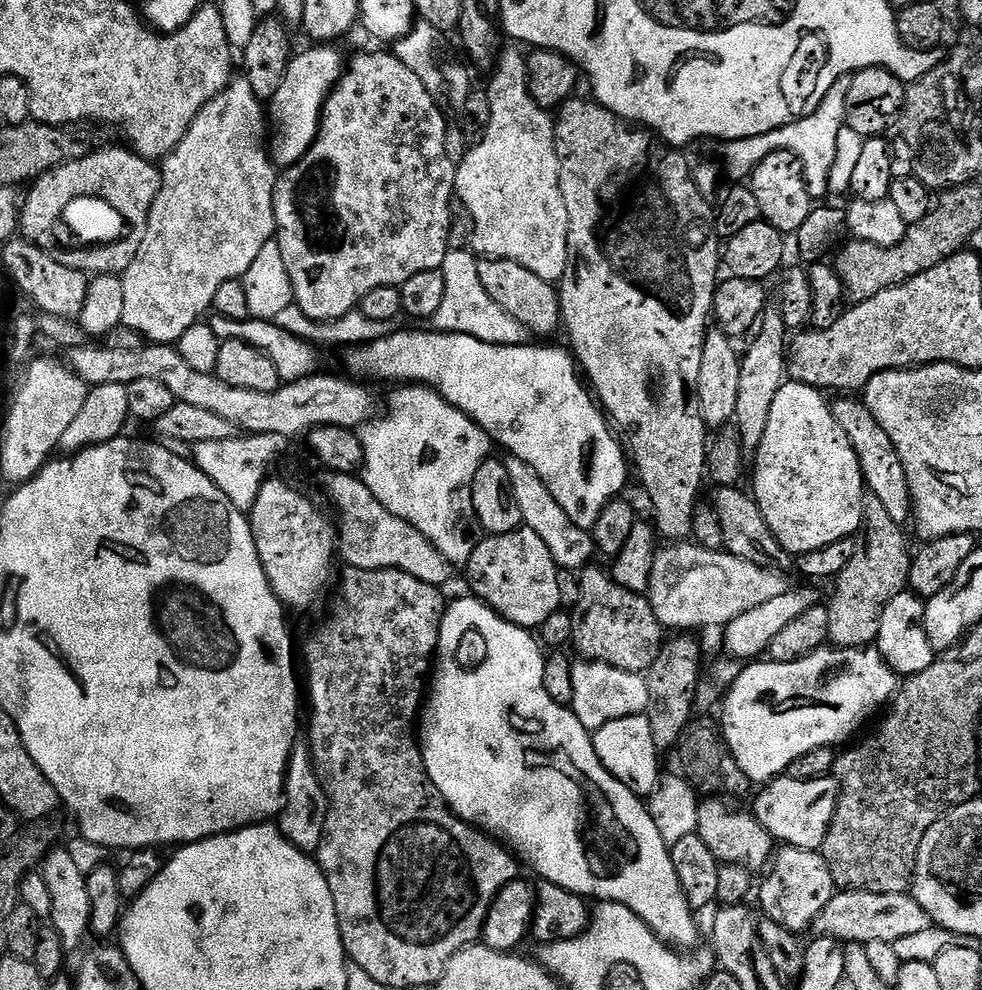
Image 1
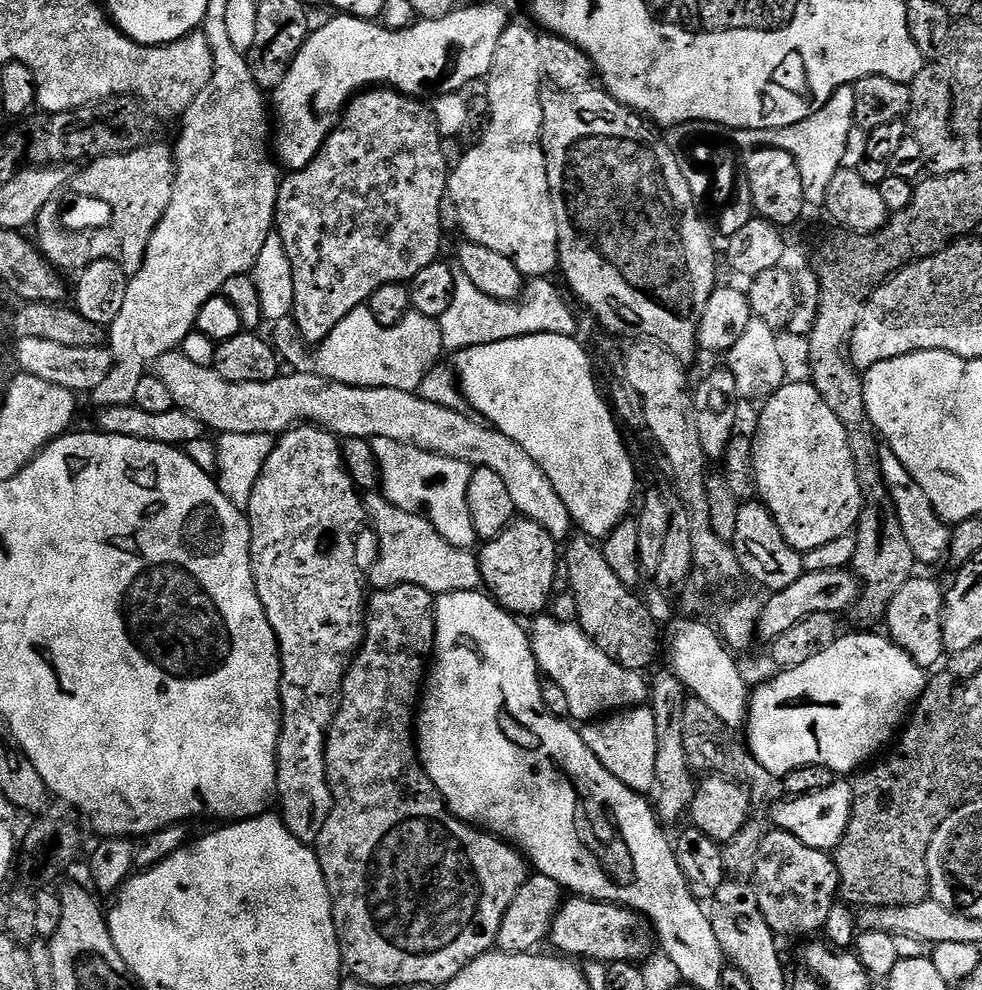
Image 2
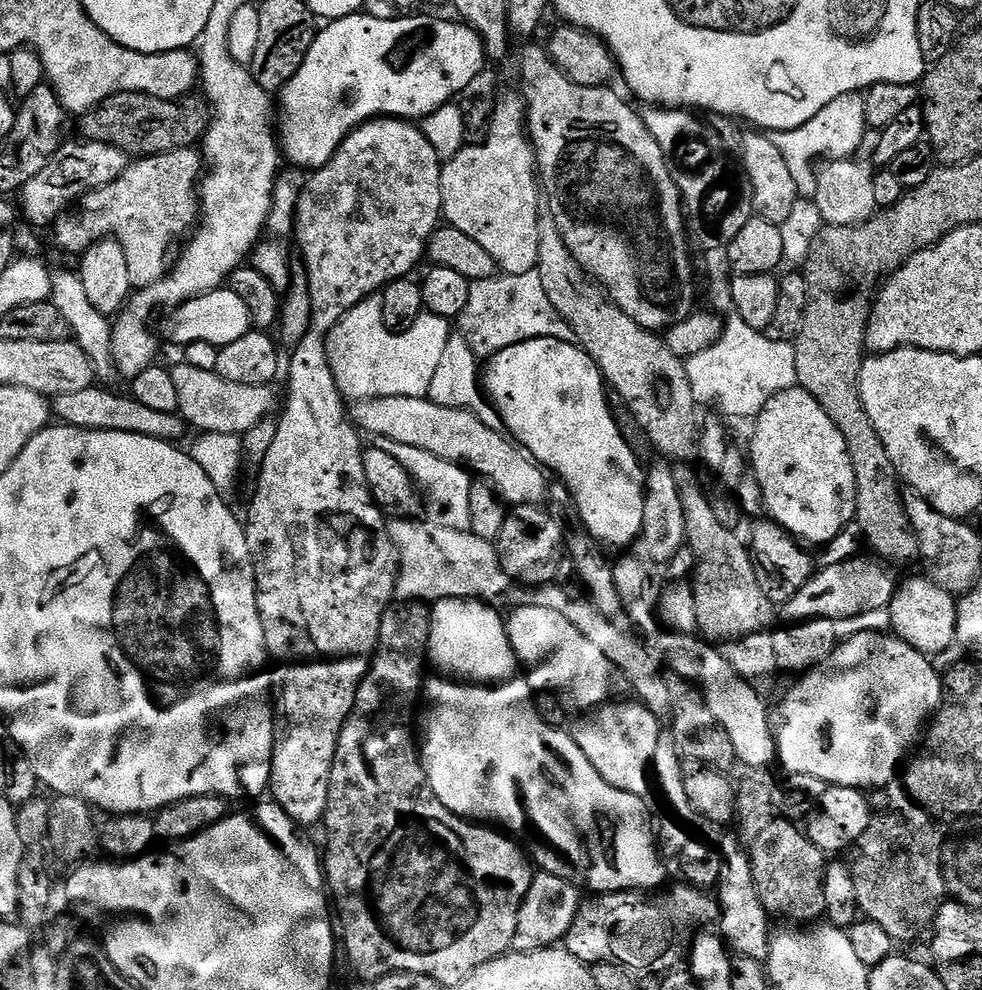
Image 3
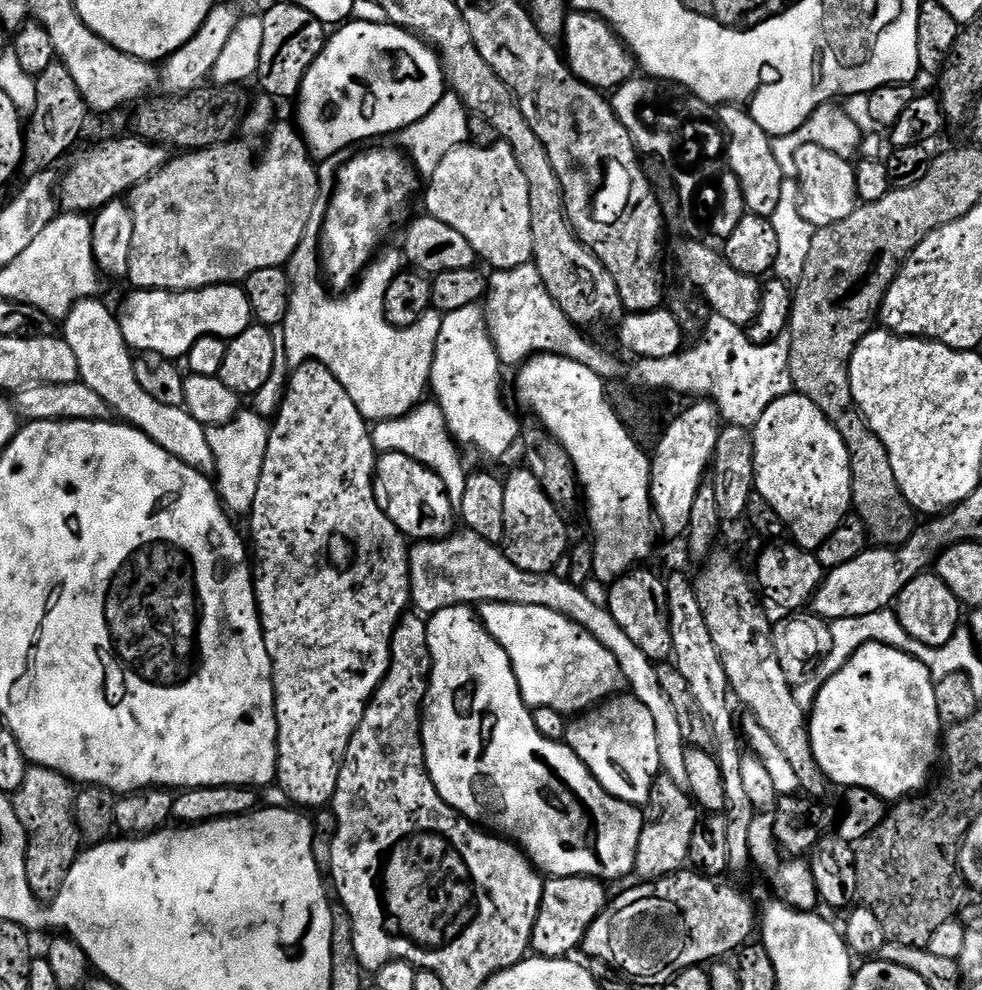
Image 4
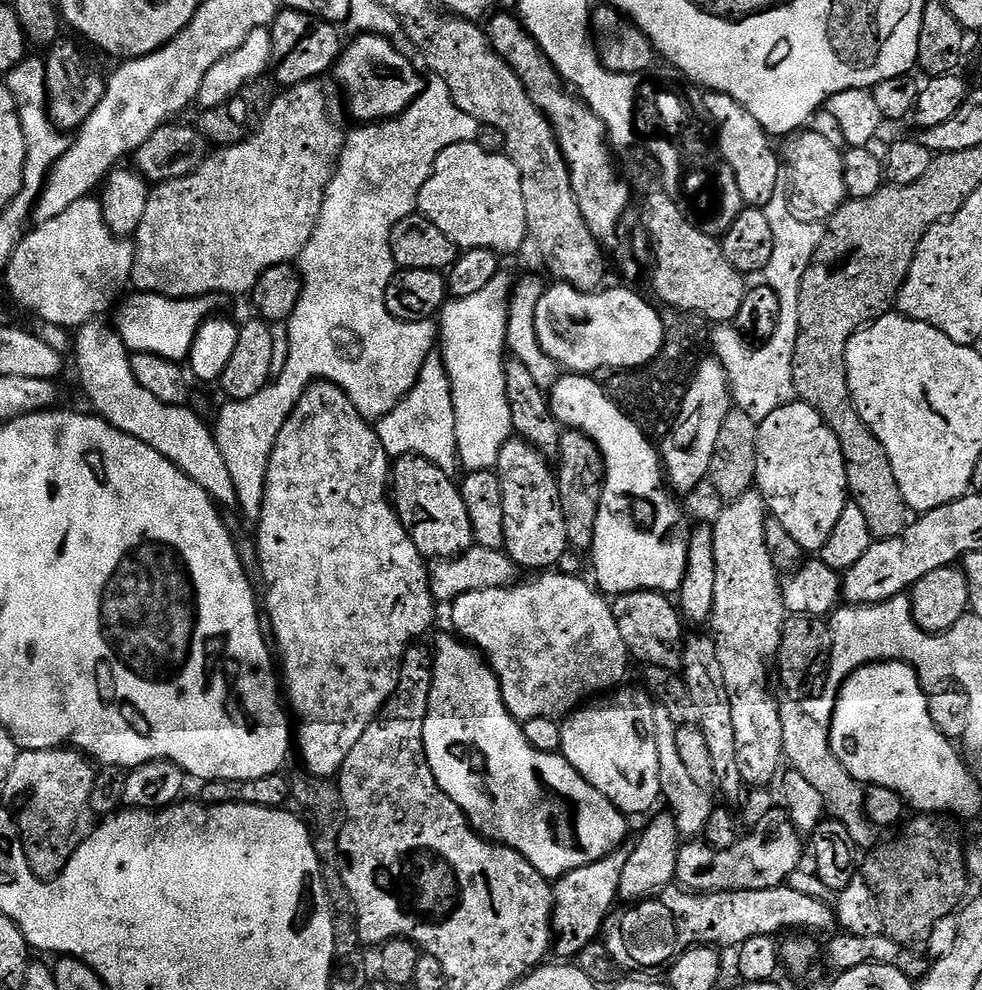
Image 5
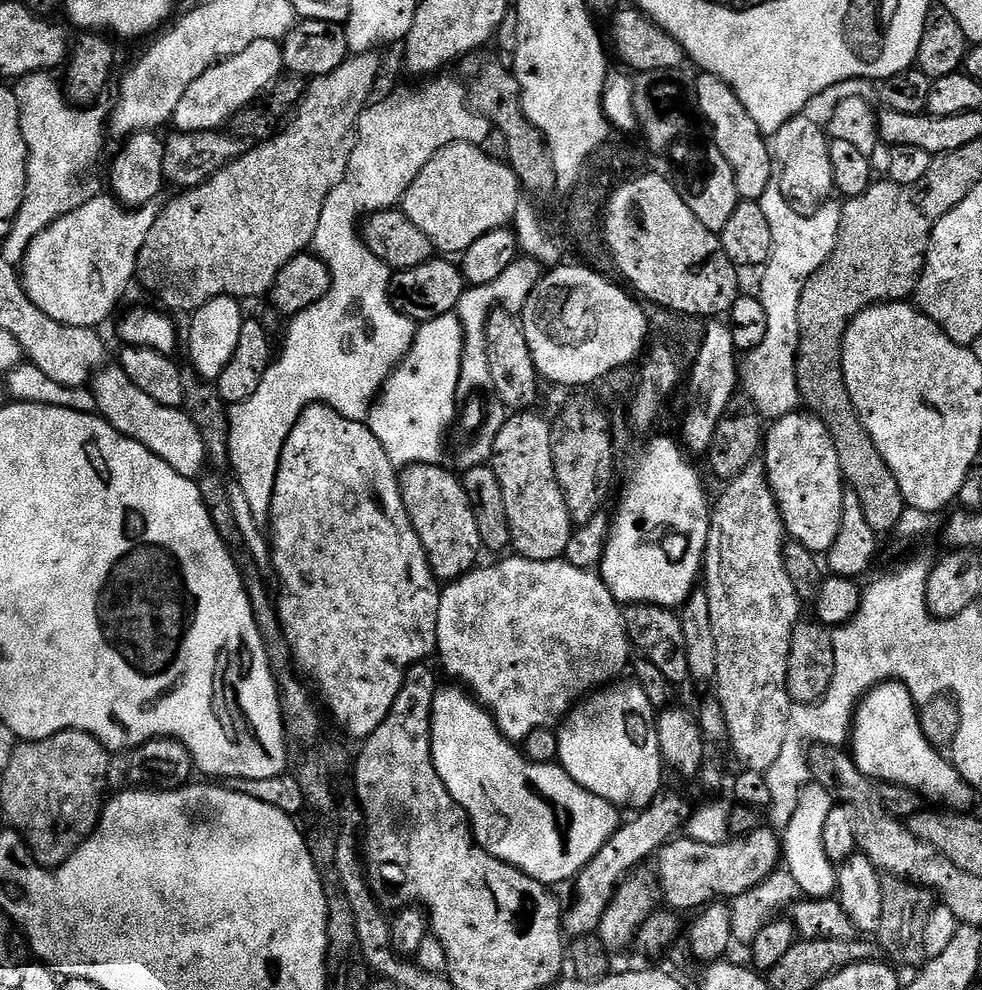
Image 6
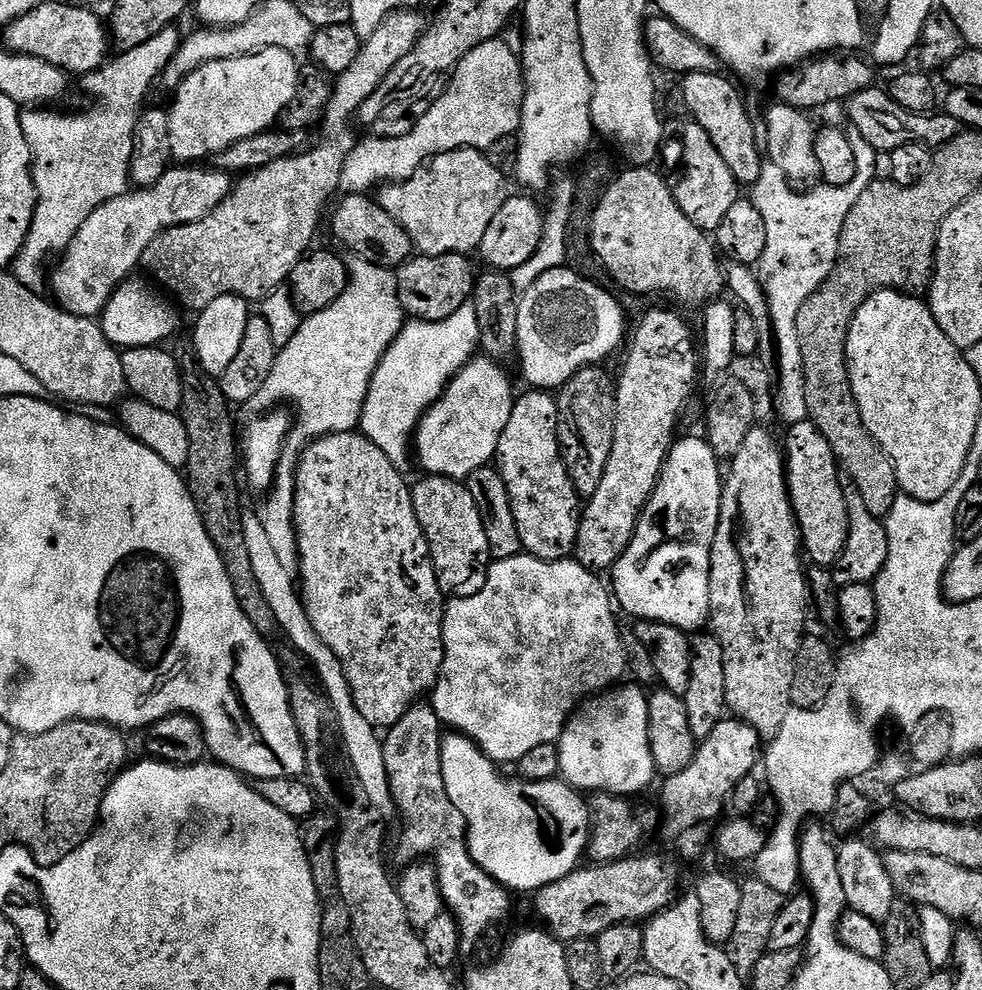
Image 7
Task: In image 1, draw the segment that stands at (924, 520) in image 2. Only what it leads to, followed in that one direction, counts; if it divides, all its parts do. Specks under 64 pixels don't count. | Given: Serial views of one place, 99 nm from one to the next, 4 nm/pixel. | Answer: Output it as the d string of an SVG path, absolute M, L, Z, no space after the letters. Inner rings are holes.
M848 394L836 399L840 400L831 401L832 413L838 426L842 426L842 430L846 430L846 438L850 438L850 442L854 446L854 454L858 454L865 489L874 498L882 501L882 507L890 513L890 518L894 518L894 522L898 522L901 526L907 525L907 520L909 523L913 519L912 495L910 486L906 482L906 470L902 470L902 458L898 458L898 450L894 450L894 442L890 442L886 430L882 430L882 426L878 426L878 418L874 418L874 414L870 414L863 399L853 398Z

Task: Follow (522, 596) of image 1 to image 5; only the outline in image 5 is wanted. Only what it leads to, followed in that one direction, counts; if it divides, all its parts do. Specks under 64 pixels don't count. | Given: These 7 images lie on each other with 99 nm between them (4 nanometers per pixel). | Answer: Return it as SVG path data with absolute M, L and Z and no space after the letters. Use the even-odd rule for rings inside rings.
M519 438L506 440L497 456L495 474L502 486L502 514L506 518L506 538L504 548L508 557L521 569L552 570L557 567L560 557L569 548L566 534L566 519L562 512L562 502L559 501L559 482L557 473L549 457L543 456L534 446L530 446Z

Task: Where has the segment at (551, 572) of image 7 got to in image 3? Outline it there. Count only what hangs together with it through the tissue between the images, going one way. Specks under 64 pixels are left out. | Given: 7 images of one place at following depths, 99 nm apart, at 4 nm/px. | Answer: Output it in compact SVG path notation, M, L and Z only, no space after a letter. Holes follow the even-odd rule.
M542 606L513 608L510 615L506 627L512 649L516 651L516 659L522 665L529 685L537 693L551 693L559 697L564 708L577 708L580 714L595 710L613 699L612 691L618 681L616 667L602 650L596 649L582 635L578 626L562 618L562 614L554 614L554 610L542 610Z

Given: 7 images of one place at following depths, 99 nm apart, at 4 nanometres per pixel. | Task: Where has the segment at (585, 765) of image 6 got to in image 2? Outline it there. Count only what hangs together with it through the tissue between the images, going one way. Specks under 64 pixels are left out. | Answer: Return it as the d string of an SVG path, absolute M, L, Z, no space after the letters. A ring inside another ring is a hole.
M637 706L615 714L605 715L595 722L583 725L582 735L586 746L627 788L641 794L651 793L654 780L654 758L658 754L658 738L654 734L654 714L651 707Z

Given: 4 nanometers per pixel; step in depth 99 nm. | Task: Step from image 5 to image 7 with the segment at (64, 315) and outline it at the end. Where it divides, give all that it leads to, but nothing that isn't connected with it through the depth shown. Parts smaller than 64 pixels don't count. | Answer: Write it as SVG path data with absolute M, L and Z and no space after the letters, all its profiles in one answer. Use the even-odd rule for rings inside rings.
M208 166L169 167L168 171L162 174L162 178L149 188L137 187L123 196L98 206L98 210L94 210L94 214L86 218L86 222L82 224L82 230L74 234L70 246L59 257L60 269L57 270L56 277L53 280L51 277L50 280L50 292L52 288L51 295L55 303L75 316L99 317L118 285L129 279L135 273L132 272L135 268L141 267L146 246L150 246L150 242L154 242L158 234L174 226L186 226L204 220L206 214L213 212L231 194L234 187L233 177L218 167L204 167Z

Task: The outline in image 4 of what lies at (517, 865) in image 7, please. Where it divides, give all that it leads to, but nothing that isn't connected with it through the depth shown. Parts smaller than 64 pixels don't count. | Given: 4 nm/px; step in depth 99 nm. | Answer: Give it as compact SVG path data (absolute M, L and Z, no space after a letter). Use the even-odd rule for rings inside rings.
M459 604L443 608L431 613L427 617L427 621L432 670L428 674L428 692L424 695L420 740L424 743L424 761L438 794L442 794L444 801L453 810L472 821L473 824L483 826L488 830L495 830L515 841L524 855L536 865L545 877L590 876L593 880L601 882L620 880L623 876L628 875L631 877L636 866L638 838L644 829L645 813L637 805L627 804L610 795L594 778L594 774L590 774L590 770L584 765L582 758L578 758L578 754L574 754L574 750L569 748L567 743L551 740L538 732L532 717L533 709L529 708L527 702L522 698L518 678L514 678L514 670L510 666L510 658L506 654L506 650L502 650L502 646L498 646L498 642L494 642L494 638L484 629L477 613L469 605Z

